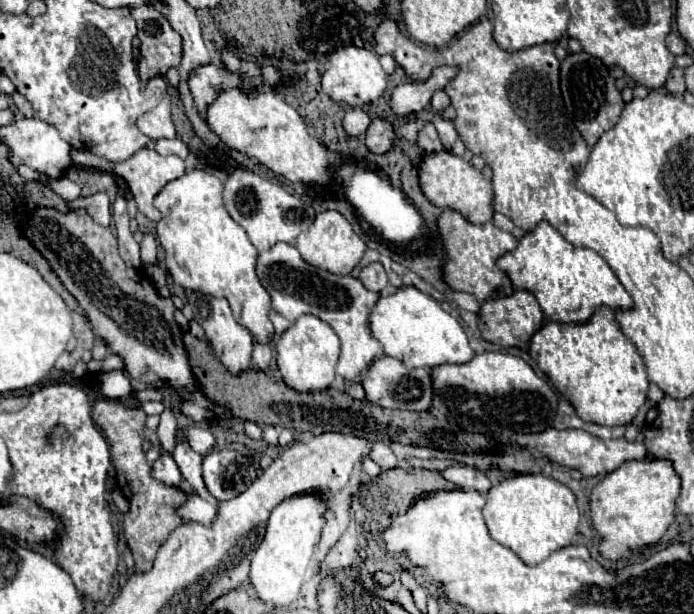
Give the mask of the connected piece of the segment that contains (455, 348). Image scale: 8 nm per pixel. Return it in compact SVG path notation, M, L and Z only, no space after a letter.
M406 286L392 296L382 296L370 316L370 328L376 340L382 344L384 354L398 358L406 368L436 368L440 364L466 364L472 360L474 350L468 344L468 336L460 322L450 316L428 294Z

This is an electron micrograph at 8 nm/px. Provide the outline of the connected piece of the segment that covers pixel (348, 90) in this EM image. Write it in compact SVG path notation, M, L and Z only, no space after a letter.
M346 46L330 56L328 70L322 74L322 88L334 102L344 102L348 106L364 106L378 100L386 90L386 74L378 62L378 56L366 48Z

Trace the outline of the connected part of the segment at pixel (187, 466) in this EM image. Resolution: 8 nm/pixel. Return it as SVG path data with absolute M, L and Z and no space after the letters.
M180 436L180 438L176 440L176 448L174 448L172 456L174 456L174 460L176 460L182 476L186 478L186 482L192 486L192 490L194 490L200 498L204 498L204 500L208 500L210 504L216 506L218 500L206 490L204 480L202 480L202 456L196 454L196 452L190 448L190 444L188 444L188 440L186 440L184 436Z

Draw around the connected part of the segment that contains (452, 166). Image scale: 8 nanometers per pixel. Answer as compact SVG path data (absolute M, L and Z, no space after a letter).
M446 150L432 152L418 166L418 182L420 182L424 196L434 206L458 210L472 224L484 224L484 222L492 220L492 214L494 214L492 182L486 180L482 176L482 172L476 170L470 162L464 162L462 158L458 158Z

